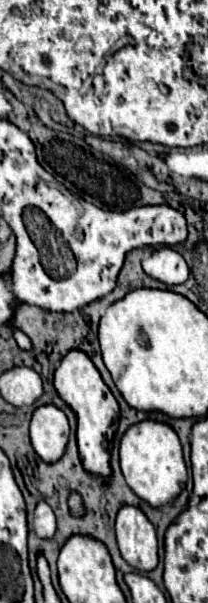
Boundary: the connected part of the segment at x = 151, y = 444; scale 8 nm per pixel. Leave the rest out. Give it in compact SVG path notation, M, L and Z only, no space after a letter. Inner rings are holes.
M142 421L124 433L120 443L120 465L130 489L154 509L172 505L188 481L178 435L170 425L158 421Z

